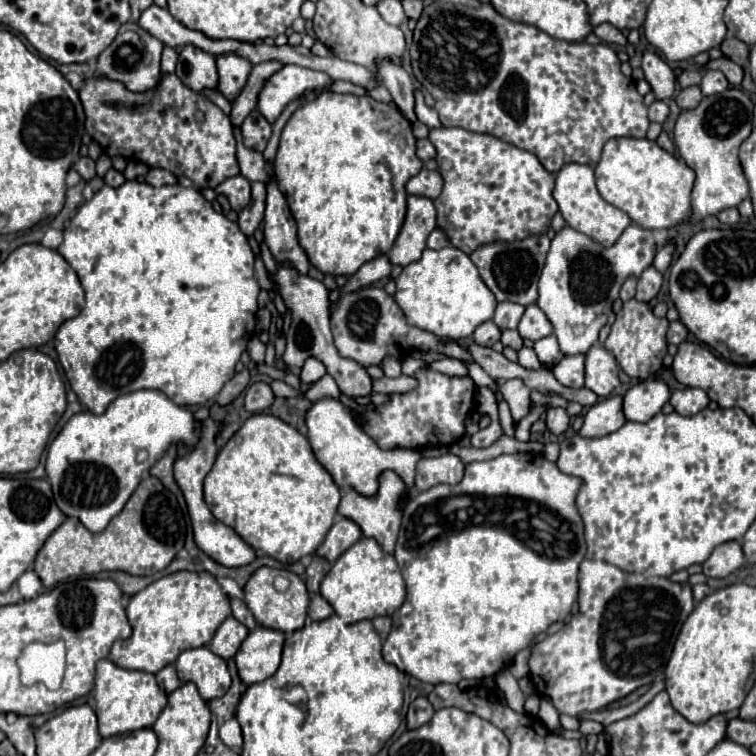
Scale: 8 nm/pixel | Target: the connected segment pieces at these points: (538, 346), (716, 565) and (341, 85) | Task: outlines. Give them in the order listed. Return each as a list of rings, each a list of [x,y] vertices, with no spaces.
[[[550,334],[550,336],[542,338],[542,340],[536,340],[536,342],[534,342],[534,352],[536,352],[538,360],[540,360],[544,366],[552,366],[552,364],[556,364],[556,362],[564,356],[564,354],[560,352],[560,348],[558,348],[558,340],[556,340],[554,334]]]
[[[724,542],[714,548],[710,558],[702,564],[702,572],[708,578],[724,578],[738,570],[744,562],[744,552],[740,542]]]
[[[334,82],[330,86],[332,92],[340,92],[340,94],[354,94],[354,96],[366,96],[368,92],[356,84],[350,84],[350,82]]]

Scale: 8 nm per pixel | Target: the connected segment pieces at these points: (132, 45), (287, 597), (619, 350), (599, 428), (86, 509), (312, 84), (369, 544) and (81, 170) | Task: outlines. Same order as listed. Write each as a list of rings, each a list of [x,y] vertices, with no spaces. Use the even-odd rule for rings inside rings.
[[[126,22],[126,24],[120,26],[120,32],[114,38],[114,42],[98,56],[98,66],[96,66],[94,76],[106,74],[112,80],[124,82],[126,88],[130,88],[132,92],[150,90],[150,88],[154,88],[158,84],[162,48],[164,48],[164,44],[158,38],[154,38],[152,34],[142,30],[138,24]]]
[[[258,568],[246,588],[244,588],[244,594],[246,594],[246,606],[248,610],[254,614],[256,622],[260,626],[266,626],[266,628],[272,628],[272,630],[280,630],[284,634],[288,632],[294,632],[294,630],[300,630],[306,622],[306,612],[308,612],[308,590],[306,590],[306,584],[302,582],[300,576],[296,576],[294,572],[288,572],[288,570],[276,570],[276,568]]]
[[[632,298],[624,302],[622,310],[616,314],[616,322],[612,324],[612,330],[604,342],[604,348],[614,354],[618,366],[628,376],[638,380],[648,380],[662,366],[662,358],[668,352],[668,342],[666,342],[668,324],[670,322],[666,318],[654,316],[652,306],[648,302],[638,302]]]
[[[608,396],[598,400],[586,414],[580,434],[584,438],[600,438],[616,432],[626,422],[622,412],[622,396]]]
[[[138,390],[118,396],[104,414],[96,416],[92,412],[74,414],[54,442],[47,449],[45,463],[46,478],[52,484],[54,500],[66,516],[76,516],[90,532],[102,532],[108,522],[120,514],[140,480],[150,468],[168,452],[170,444],[182,442],[184,446],[194,446],[200,440],[200,422],[194,414],[178,404],[174,404],[160,390]]]
[[[286,64],[262,88],[258,98],[258,110],[270,124],[274,124],[292,100],[304,96],[306,92],[316,94],[318,90],[328,88],[330,84],[332,78],[324,72],[316,72],[296,64]]]
[[[360,538],[352,548],[348,548],[326,574],[320,584],[320,594],[330,602],[334,612],[344,622],[372,620],[376,616],[390,616],[398,606],[402,606],[406,596],[404,578],[392,554],[386,554],[374,538]]]
[[[80,158],[78,162],[76,162],[76,172],[84,178],[84,180],[92,180],[94,176],[96,176],[96,170],[94,170],[94,160],[92,158]]]

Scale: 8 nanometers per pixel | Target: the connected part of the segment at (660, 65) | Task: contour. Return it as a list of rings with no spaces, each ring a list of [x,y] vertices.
[[[644,52],[642,70],[644,70],[644,76],[650,82],[652,92],[656,94],[658,100],[668,100],[674,94],[676,76],[674,76],[672,68],[658,54]]]

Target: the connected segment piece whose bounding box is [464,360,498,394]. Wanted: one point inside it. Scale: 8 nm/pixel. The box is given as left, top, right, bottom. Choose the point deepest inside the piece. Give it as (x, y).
(476, 373)

